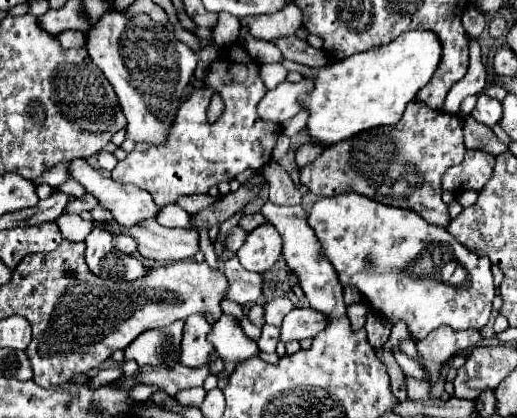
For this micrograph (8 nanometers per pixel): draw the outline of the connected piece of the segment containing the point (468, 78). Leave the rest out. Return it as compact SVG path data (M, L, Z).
M469 39L469 51L471 51L471 63L469 63L469 71L467 75L457 81L451 91L447 93L445 99L445 111L451 115L459 113L459 103L467 97L467 95L475 95L475 93L483 93L485 85L487 85L487 69L481 63L481 51L479 51L479 43L475 39Z

